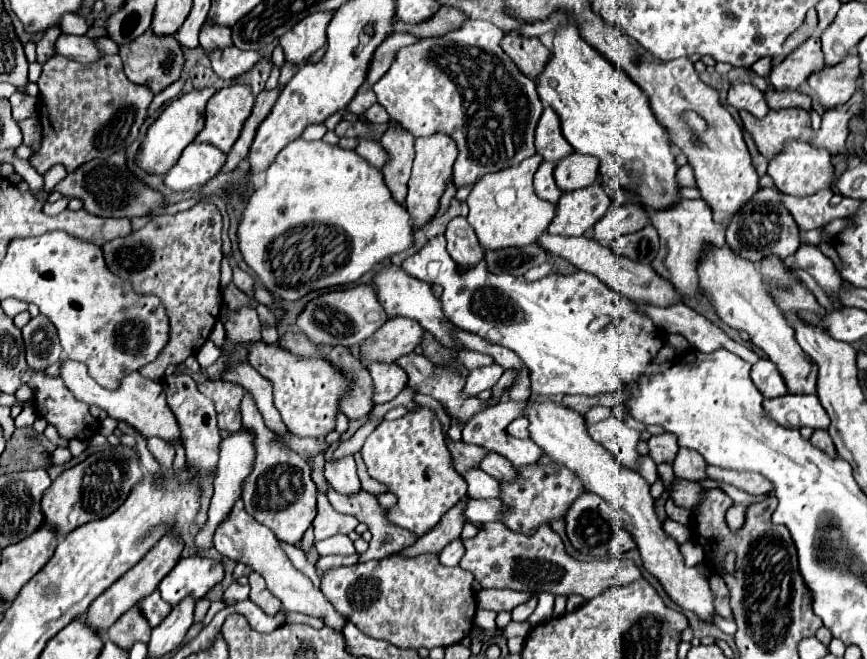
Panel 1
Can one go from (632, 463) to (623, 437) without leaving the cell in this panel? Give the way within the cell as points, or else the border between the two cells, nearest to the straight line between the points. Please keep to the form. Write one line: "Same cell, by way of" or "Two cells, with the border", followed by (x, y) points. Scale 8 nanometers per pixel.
Same cell, by way of (626, 450)

